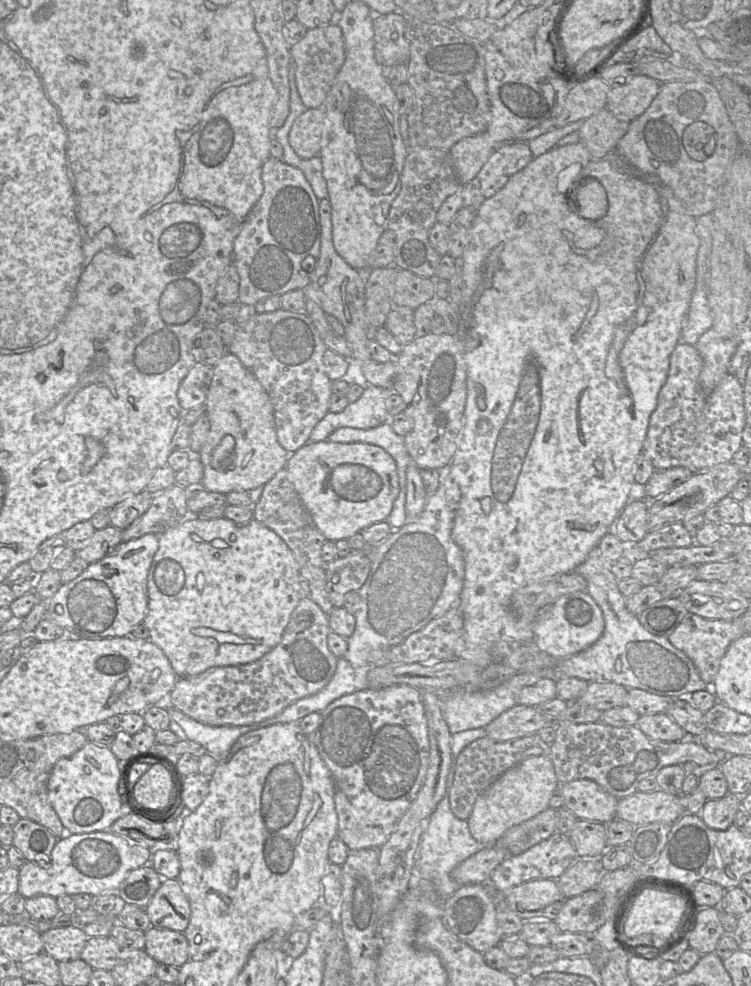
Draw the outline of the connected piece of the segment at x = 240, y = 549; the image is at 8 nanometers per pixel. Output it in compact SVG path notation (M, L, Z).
M192 516L164 533L156 535L158 535L159 547L148 572L148 613L142 624L144 624L150 632L149 639L156 644L169 659L178 678L196 676L211 667L242 665L254 662L280 643L291 614L301 600L301 575L299 565L292 551L274 531L255 519L252 519L246 524L236 524L225 517L201 520L197 516Z

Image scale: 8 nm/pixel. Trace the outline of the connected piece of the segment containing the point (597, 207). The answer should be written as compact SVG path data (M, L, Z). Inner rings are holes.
M588 178L575 187L573 199L567 196L569 207L580 217L587 220L598 220L608 210L608 198L602 184L595 178Z

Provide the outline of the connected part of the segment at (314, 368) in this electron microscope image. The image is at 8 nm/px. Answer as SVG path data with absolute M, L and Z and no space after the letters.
M278 309L256 313L247 322L237 325L227 352L236 355L250 370L268 394L280 445L293 453L308 443L317 423L329 412L331 380L325 372L324 340L305 311Z

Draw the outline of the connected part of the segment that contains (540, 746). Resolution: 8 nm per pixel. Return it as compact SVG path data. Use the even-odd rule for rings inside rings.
M538 734L504 742L496 742L485 736L471 742L456 760L454 779L449 791L449 803L453 815L460 820L467 821L477 798L503 773L529 757L546 756L550 758L550 750L551 745L543 742Z

